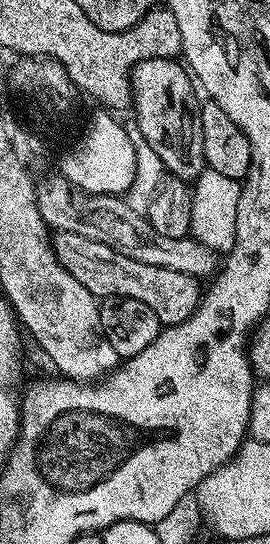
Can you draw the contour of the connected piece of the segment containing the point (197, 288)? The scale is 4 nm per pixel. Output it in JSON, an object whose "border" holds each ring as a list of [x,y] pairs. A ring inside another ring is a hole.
{"border":[[[54,232],[51,247],[59,264],[69,269],[69,273],[73,273],[73,277],[77,277],[77,281],[81,281],[81,285],[85,285],[96,299],[133,298],[141,301],[153,309],[163,327],[172,327],[188,319],[202,300],[204,288],[200,280],[189,273],[177,273],[177,269],[133,261],[133,257],[125,257],[117,253],[117,249],[109,249],[109,245],[101,245],[101,241],[89,241],[89,237],[81,237],[81,233]]]}

